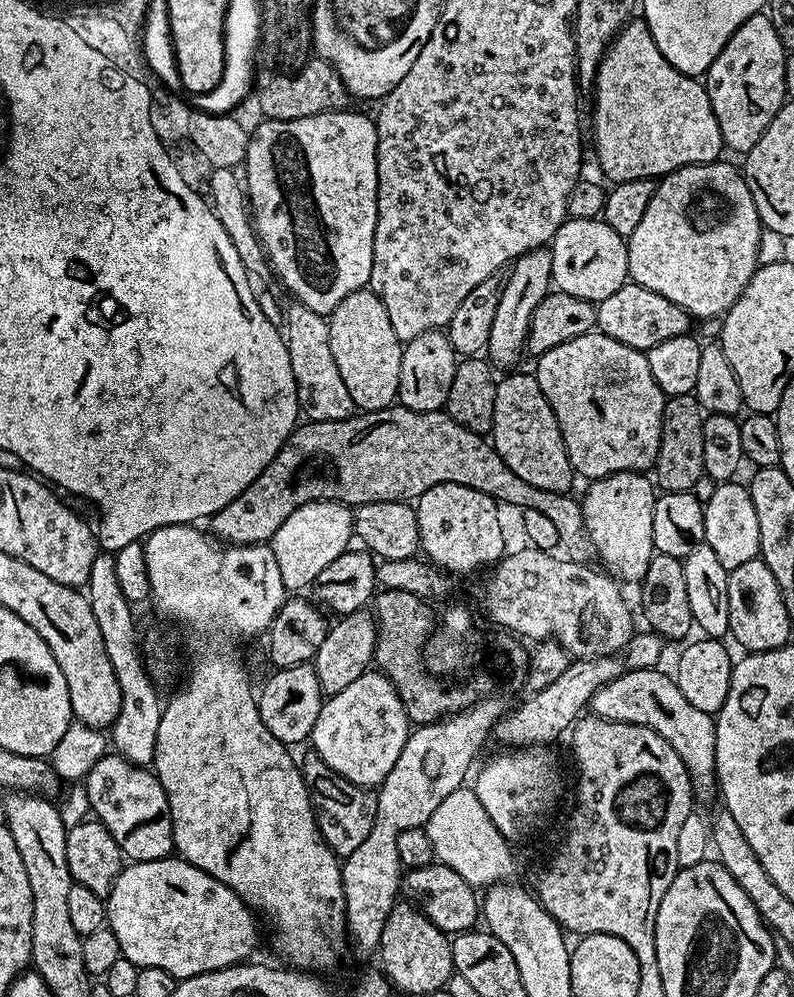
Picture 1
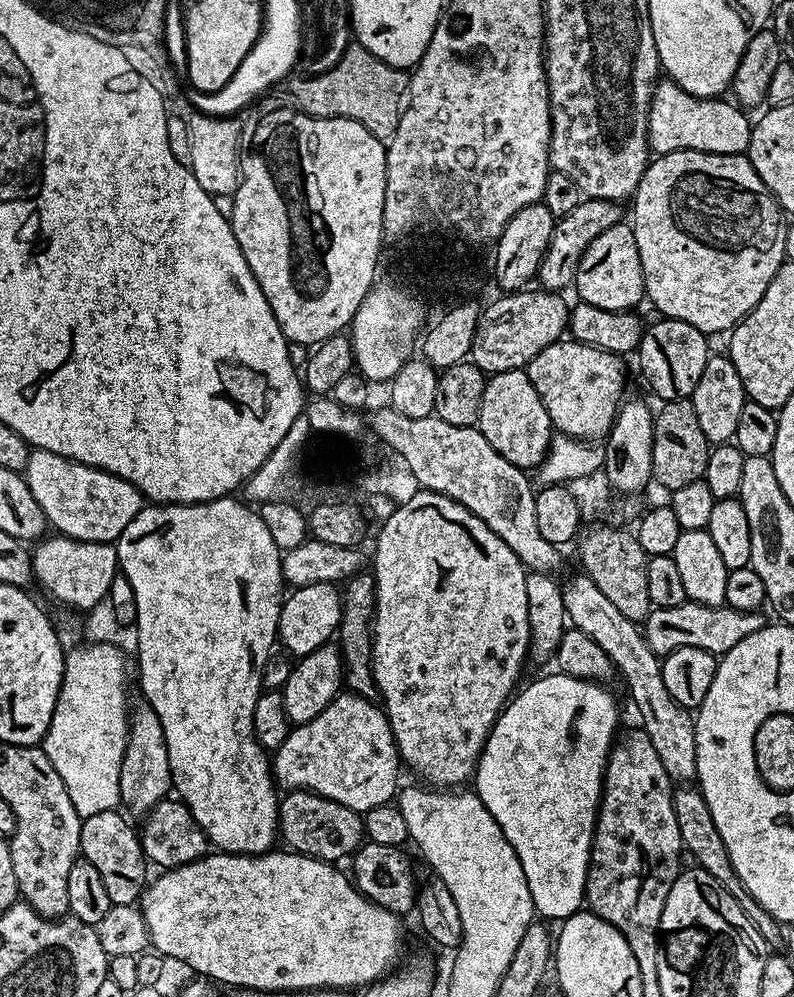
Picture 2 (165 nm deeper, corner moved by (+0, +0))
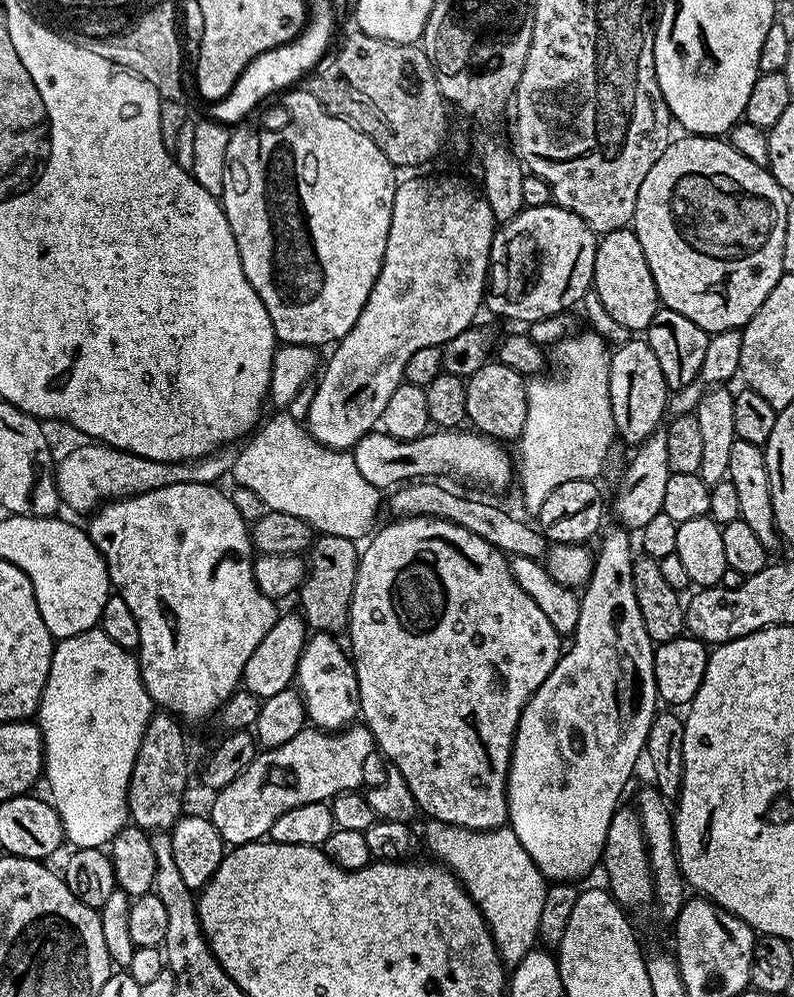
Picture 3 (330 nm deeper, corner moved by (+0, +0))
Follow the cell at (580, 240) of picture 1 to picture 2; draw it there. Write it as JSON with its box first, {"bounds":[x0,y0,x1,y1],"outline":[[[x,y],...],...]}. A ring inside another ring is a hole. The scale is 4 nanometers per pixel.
{"bounds":[574,222,645,312],"outline":[[[621,222],[602,230],[582,254],[576,267],[574,289],[581,301],[591,306],[602,306],[602,310],[626,312],[635,309],[636,303],[645,299],[642,258],[638,258],[638,242],[634,242],[631,223]]]}

